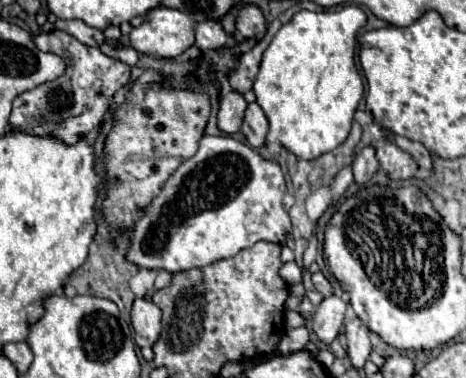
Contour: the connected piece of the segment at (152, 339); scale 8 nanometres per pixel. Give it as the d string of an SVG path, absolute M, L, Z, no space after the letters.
M134 299L132 305L132 327L138 347L152 347L160 337L162 311L148 299Z

